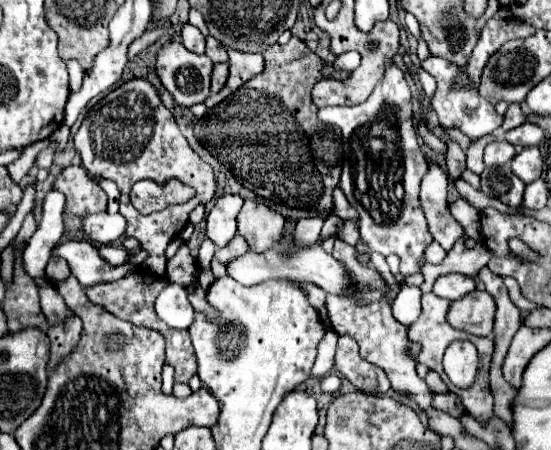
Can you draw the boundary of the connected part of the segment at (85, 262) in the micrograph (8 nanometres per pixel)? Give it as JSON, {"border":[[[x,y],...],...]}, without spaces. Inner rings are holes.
{"border":[[[66,240],[52,250],[52,256],[64,258],[72,268],[72,274],[78,278],[78,282],[84,288],[90,288],[100,282],[118,280],[134,270],[134,266],[130,264],[116,266],[116,268],[110,266],[98,256],[96,246],[86,240]]]}

